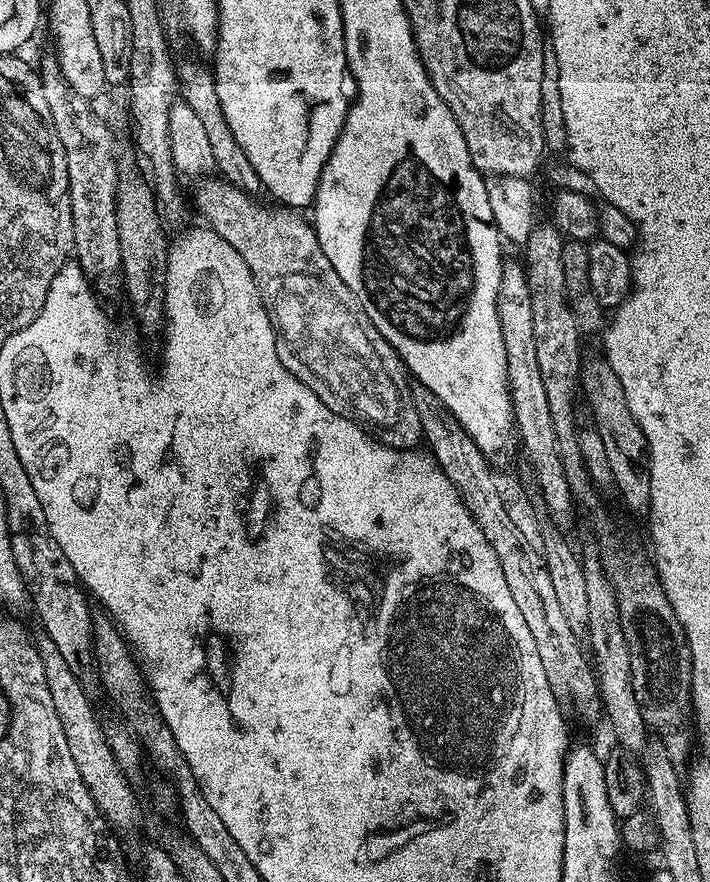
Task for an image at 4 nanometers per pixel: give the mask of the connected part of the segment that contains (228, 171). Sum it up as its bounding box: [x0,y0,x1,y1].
[176,60,262,193]

